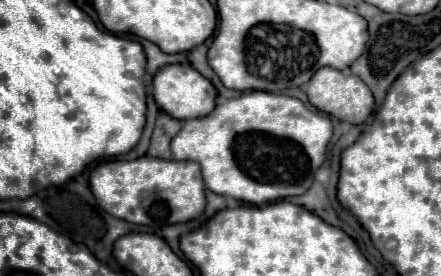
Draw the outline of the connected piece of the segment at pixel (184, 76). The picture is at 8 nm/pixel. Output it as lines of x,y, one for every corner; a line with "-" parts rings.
166,65
154,75
154,99
162,111
172,115
174,119
196,119
196,115
208,115
212,107
216,107
216,89
190,65

